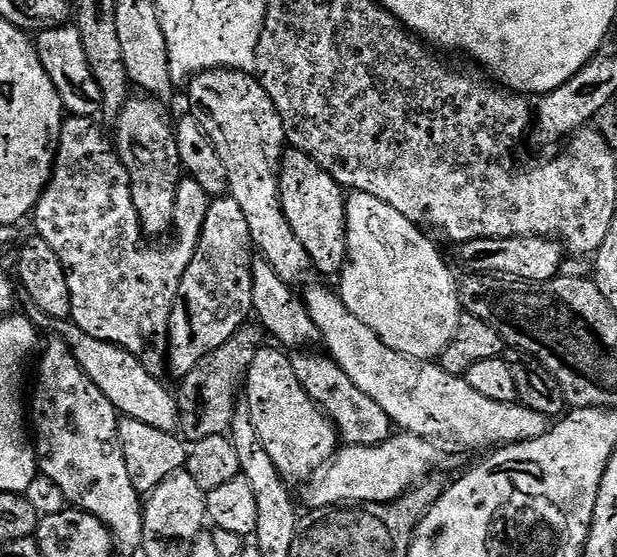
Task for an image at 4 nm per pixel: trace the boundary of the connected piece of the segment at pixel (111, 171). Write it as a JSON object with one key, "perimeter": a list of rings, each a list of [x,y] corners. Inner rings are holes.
{"perimeter":[[[70,115],[63,122],[62,132],[58,138],[58,153],[54,157],[54,169],[50,172],[50,181],[32,212],[34,227],[38,230],[35,232],[37,238],[48,241],[48,245],[52,245],[52,253],[56,253],[56,257],[60,257],[60,261],[64,265],[64,273],[68,277],[68,289],[70,290],[70,300],[72,301],[72,309],[70,310],[70,319],[72,322],[80,329],[84,329],[84,333],[88,333],[88,337],[96,337],[100,341],[108,341],[112,345],[124,348],[128,353],[132,353],[132,357],[139,359],[144,365],[144,369],[148,369],[148,373],[162,377],[168,371],[170,314],[174,308],[176,297],[180,293],[180,281],[184,277],[188,265],[192,265],[192,257],[196,253],[196,245],[200,241],[200,233],[204,229],[204,217],[208,217],[211,195],[204,191],[203,186],[198,181],[191,177],[183,178],[179,185],[178,200],[175,205],[175,219],[172,230],[172,238],[174,237],[174,240],[167,247],[153,247],[155,244],[142,231],[140,217],[138,216],[136,207],[133,205],[130,179],[125,165],[118,155],[115,140],[109,134],[106,136],[105,129],[98,122],[99,120],[97,118],[85,119],[79,115]]]}

